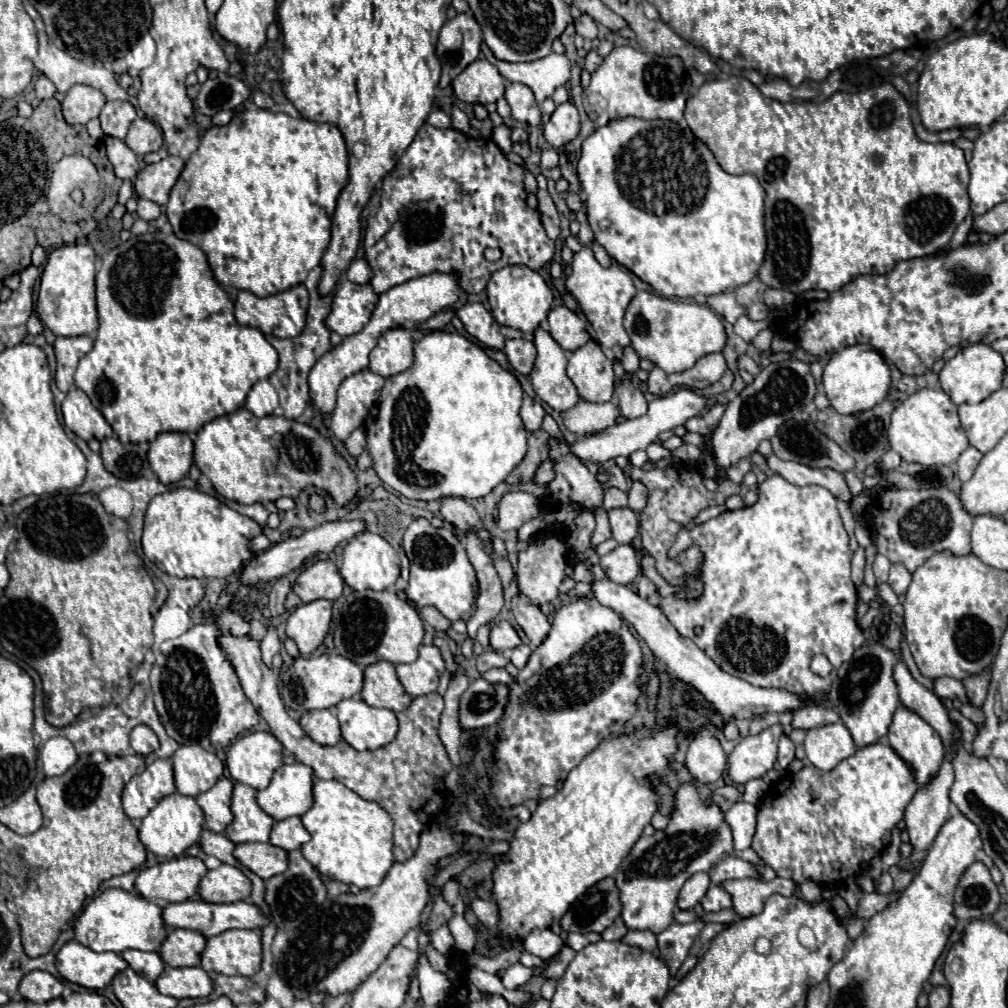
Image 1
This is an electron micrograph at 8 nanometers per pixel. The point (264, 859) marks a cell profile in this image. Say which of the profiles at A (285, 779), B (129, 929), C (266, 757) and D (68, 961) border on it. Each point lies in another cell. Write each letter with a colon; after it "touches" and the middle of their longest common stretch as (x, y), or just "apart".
A: apart
B: apart
C: apart
D: apart

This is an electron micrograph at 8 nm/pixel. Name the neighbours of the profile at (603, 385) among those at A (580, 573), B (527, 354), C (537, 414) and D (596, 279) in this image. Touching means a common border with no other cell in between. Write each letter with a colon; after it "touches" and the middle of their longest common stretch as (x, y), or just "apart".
A: apart
B: apart
C: apart
D: touches (602, 350)

